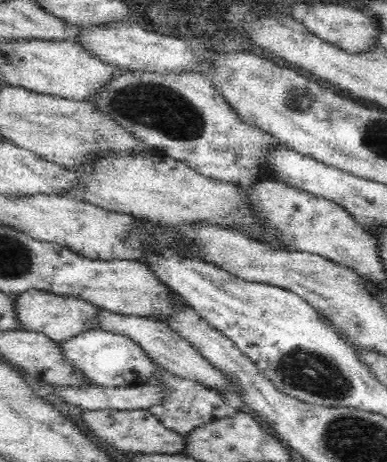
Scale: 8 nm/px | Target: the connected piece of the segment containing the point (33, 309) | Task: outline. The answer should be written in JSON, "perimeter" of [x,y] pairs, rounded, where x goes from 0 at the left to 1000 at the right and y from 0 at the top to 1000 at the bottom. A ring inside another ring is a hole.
{"perimeter":[[[80,626],[47,636],[49,686],[65,714],[121,723],[127,732],[165,742],[202,723],[253,710],[269,680],[282,677],[207,639],[142,636],[127,628]]]}

